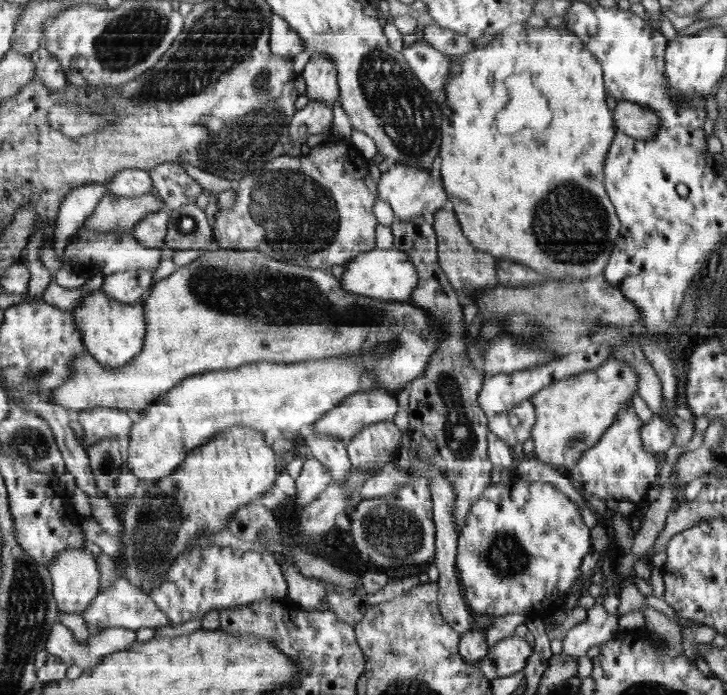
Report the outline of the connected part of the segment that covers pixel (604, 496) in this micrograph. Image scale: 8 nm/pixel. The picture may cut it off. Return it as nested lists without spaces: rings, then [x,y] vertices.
[[[633,406],[625,408],[623,412],[619,412],[613,426],[603,434],[599,444],[583,452],[579,462],[571,470],[567,470],[567,476],[575,486],[603,500],[607,510],[613,514],[629,516],[629,512],[641,508],[645,490],[655,482],[657,476],[655,454],[643,444],[641,428],[643,422],[635,414]]]

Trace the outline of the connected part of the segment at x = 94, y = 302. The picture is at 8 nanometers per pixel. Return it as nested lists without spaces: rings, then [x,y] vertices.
[[[103,288],[89,290],[77,308],[71,310],[75,314],[75,322],[83,332],[85,348],[91,356],[95,356],[101,364],[119,368],[133,362],[139,354],[143,354],[143,340],[147,334],[147,312],[145,302],[141,304],[125,304],[111,298]]]

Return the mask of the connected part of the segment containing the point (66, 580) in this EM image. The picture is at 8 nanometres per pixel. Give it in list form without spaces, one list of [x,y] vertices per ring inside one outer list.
[[[67,550],[63,552],[55,566],[51,568],[51,576],[55,580],[55,598],[59,602],[61,614],[83,614],[89,610],[89,606],[99,598],[101,586],[103,586],[103,572],[99,566],[99,560],[89,550]]]

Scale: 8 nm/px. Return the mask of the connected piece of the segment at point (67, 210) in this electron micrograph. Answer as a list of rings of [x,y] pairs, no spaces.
[[[91,184],[91,186],[81,186],[79,190],[73,190],[67,196],[67,202],[61,206],[61,214],[57,218],[57,256],[59,260],[65,256],[65,248],[69,240],[85,226],[85,222],[95,214],[97,206],[101,200],[107,196],[109,188],[101,184]]]

